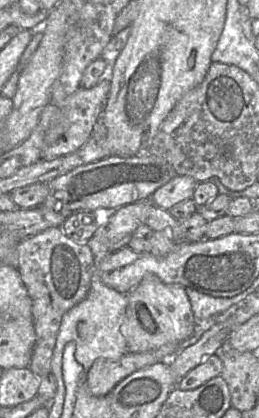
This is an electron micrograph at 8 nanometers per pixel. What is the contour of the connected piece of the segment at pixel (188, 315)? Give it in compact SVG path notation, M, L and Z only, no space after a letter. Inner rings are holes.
M149 275L128 293L128 306L121 326L128 352L147 352L166 344L177 345L181 349L181 345L197 332L199 326L186 289L180 284L167 284L155 275Z

